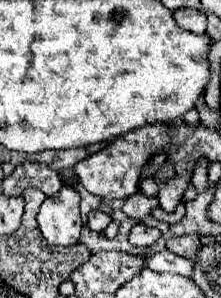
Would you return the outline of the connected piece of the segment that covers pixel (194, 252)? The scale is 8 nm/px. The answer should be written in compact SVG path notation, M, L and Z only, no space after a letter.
M182 235L182 237L168 239L166 247L168 247L168 251L172 251L176 255L194 259L194 257L198 257L198 251L200 251L202 245L200 245L200 237L198 235Z

